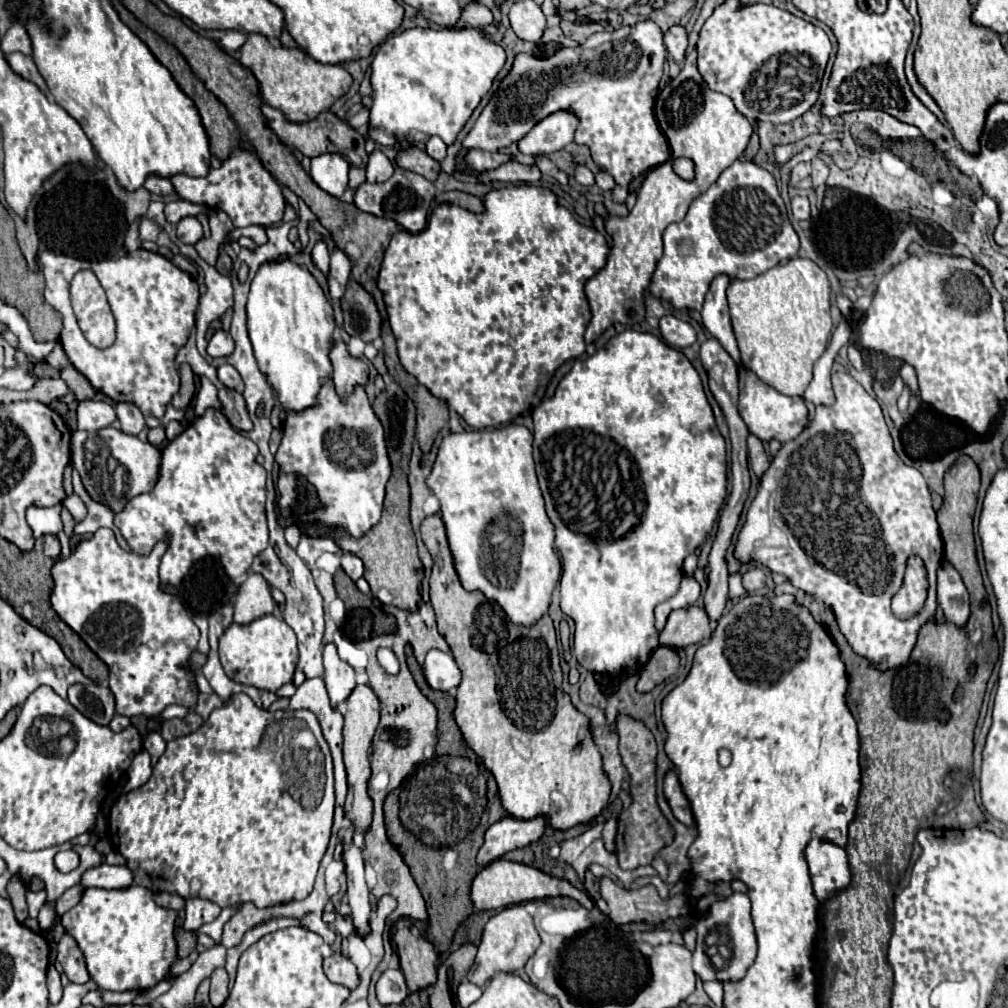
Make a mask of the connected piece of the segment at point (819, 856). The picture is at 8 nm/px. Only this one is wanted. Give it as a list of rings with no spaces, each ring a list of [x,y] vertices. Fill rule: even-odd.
[[[810,842],[806,848],[814,894],[820,902],[850,886],[850,868],[844,848],[832,842]]]

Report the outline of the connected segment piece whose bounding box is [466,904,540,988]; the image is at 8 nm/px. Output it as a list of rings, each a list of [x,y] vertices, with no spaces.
[[[516,904],[510,908],[500,910],[498,914],[494,914],[488,924],[484,926],[484,934],[482,934],[482,942],[478,946],[478,956],[474,966],[470,968],[466,980],[476,984],[476,986],[484,986],[492,980],[494,974],[504,972],[504,974],[512,974],[516,970],[522,970],[528,962],[528,958],[538,950],[540,946],[540,936],[534,928],[532,916],[526,912],[524,904]]]

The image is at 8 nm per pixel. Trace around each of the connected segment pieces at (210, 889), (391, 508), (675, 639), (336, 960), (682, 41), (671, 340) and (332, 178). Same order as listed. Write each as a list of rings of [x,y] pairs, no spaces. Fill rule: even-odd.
[[[246,694],[232,696],[228,704],[212,710],[200,730],[168,742],[150,780],[112,806],[110,840],[126,858],[126,866],[134,872],[138,886],[152,892],[172,892],[182,898],[206,898],[220,908],[244,902],[254,902],[258,908],[266,908],[304,900],[312,892],[333,825],[332,756],[314,713],[302,709],[291,717],[272,720],[274,716],[268,710],[258,708]],[[314,750],[323,752],[326,784],[318,808],[308,810],[286,792],[286,760],[290,762],[290,756],[302,758]],[[194,880],[200,882],[198,890],[192,888]]]
[[[406,476],[396,484],[394,480],[388,486],[382,520],[368,532],[364,538],[348,540],[344,530],[332,530],[338,546],[344,552],[352,552],[364,562],[364,578],[376,596],[380,588],[392,592],[392,604],[398,608],[406,608],[410,612],[418,610],[420,601],[420,585],[424,578],[424,568],[418,554],[416,554],[416,538],[410,522],[410,492],[406,488]],[[400,488],[400,490],[398,490]],[[404,528],[404,530],[402,530]]]
[[[688,606],[688,608],[674,610],[668,616],[668,622],[660,632],[660,644],[680,650],[684,646],[702,642],[702,638],[706,638],[710,632],[712,628],[704,608]]]
[[[332,954],[324,960],[324,974],[328,976],[330,982],[342,984],[350,990],[354,990],[358,986],[356,966],[348,958],[344,958],[342,954]]]
[[[674,26],[668,30],[668,34],[664,34],[664,44],[666,44],[666,50],[670,54],[670,58],[682,66],[684,62],[684,54],[686,54],[686,48],[688,48],[688,34],[682,26]]]
[[[664,316],[660,320],[660,334],[664,342],[676,350],[688,348],[696,342],[696,332],[688,322],[682,322],[674,316]]]
[[[320,154],[312,158],[310,178],[330,196],[340,198],[348,186],[348,162],[340,154]]]

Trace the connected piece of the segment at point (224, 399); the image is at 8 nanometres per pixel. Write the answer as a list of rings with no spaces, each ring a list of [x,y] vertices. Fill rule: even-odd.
[[[220,388],[218,390],[218,398],[222,402],[222,408],[224,408],[224,414],[228,416],[230,424],[236,428],[236,430],[252,430],[252,420],[248,416],[248,410],[246,410],[246,402],[242,398],[240,392],[236,390],[230,390],[230,388]]]

